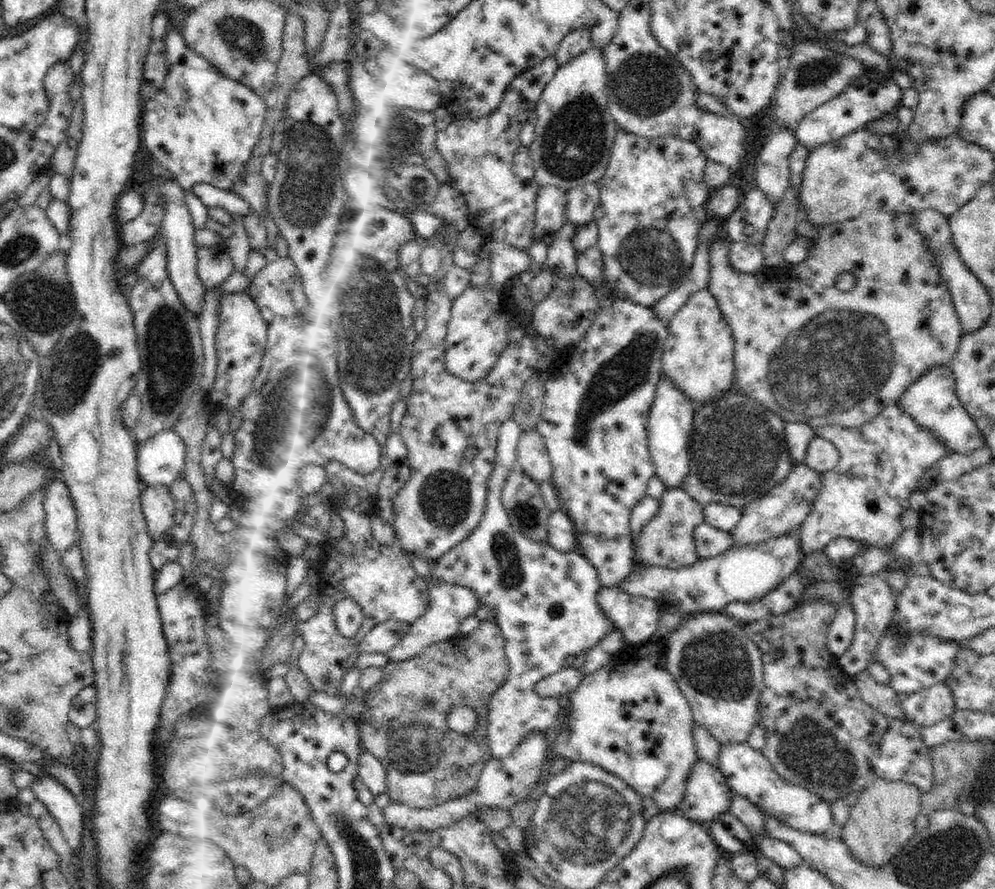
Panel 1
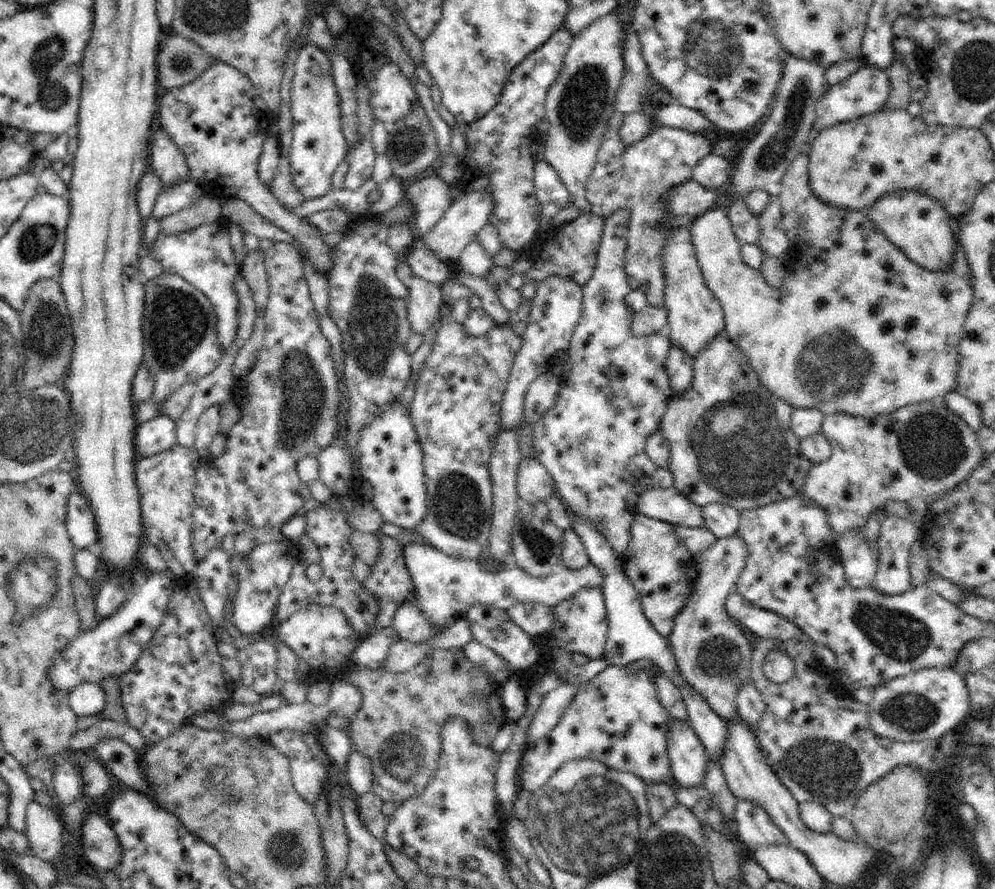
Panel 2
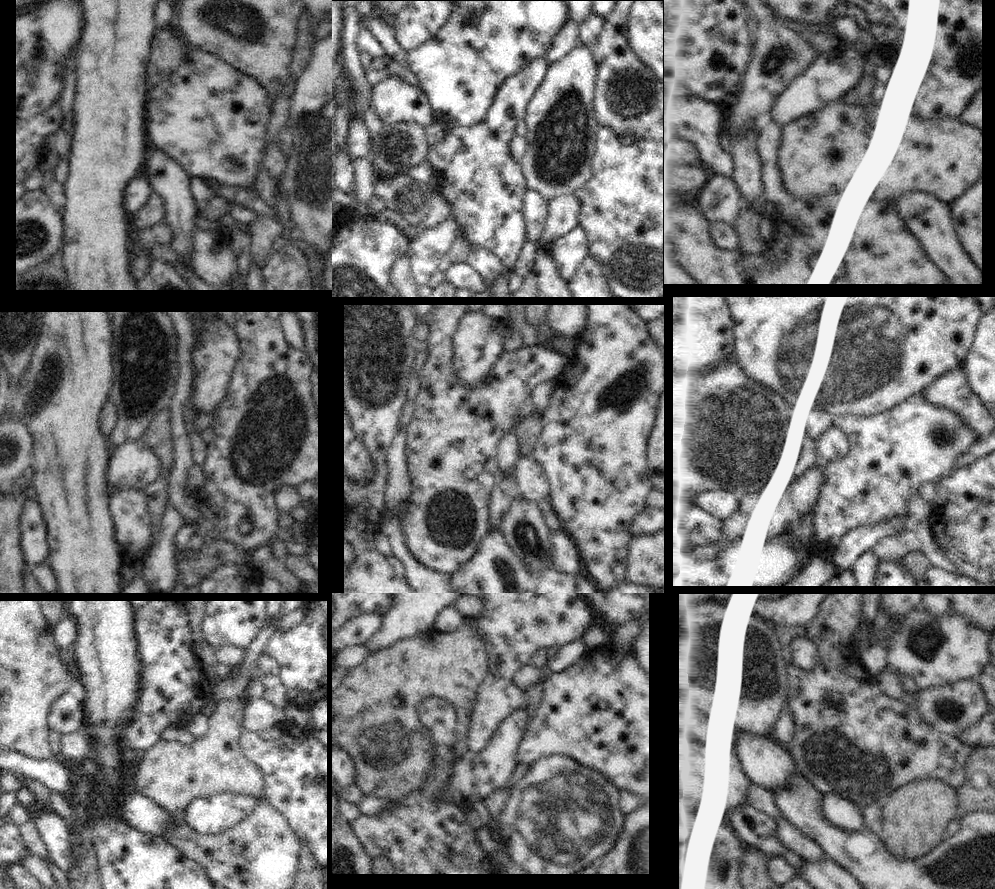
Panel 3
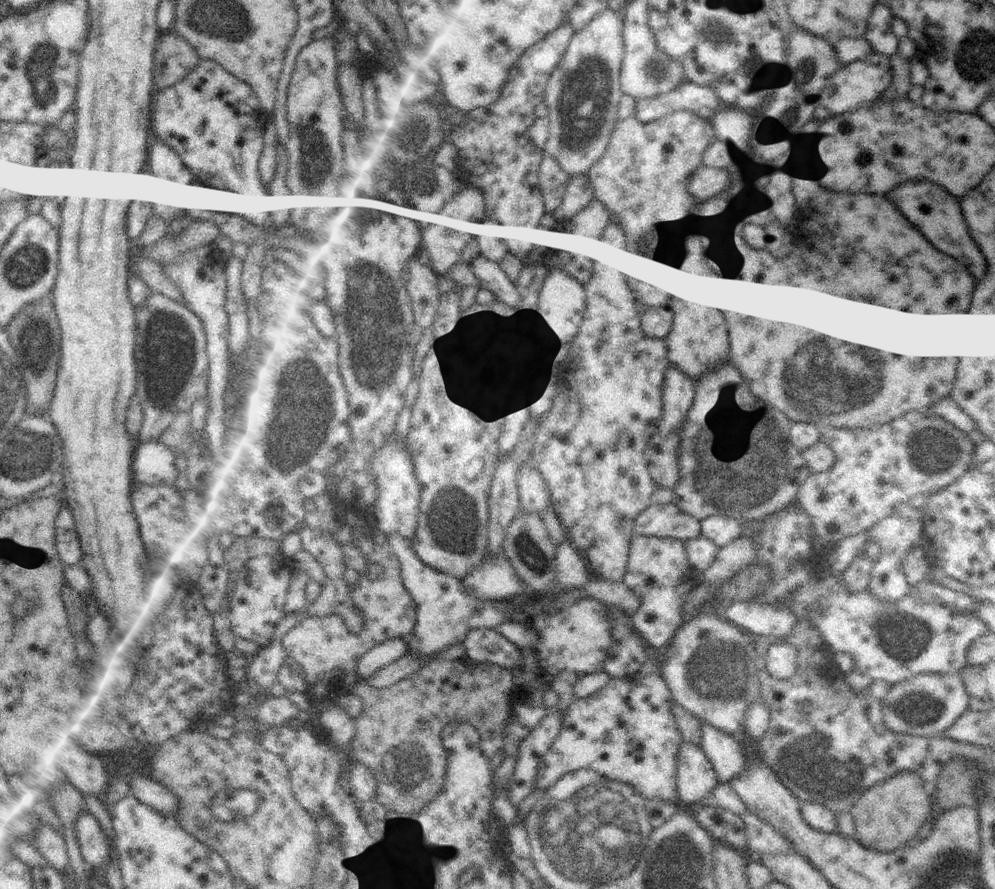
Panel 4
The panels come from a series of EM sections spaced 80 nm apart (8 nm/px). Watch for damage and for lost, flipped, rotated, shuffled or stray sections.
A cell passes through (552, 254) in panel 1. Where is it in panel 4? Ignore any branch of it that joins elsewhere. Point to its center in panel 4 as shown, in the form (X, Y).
(561, 311)

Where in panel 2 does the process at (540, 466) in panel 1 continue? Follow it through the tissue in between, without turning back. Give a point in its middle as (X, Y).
(535, 484)

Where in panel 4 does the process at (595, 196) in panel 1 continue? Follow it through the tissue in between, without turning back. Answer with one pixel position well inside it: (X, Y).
(580, 193)

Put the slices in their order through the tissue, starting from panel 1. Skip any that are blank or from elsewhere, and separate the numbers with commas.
1, 3, 4, 2

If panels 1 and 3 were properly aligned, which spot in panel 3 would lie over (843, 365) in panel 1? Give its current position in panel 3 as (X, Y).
(858, 358)

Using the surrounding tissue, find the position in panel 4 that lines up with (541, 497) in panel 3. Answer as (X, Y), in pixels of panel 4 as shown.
(541, 502)

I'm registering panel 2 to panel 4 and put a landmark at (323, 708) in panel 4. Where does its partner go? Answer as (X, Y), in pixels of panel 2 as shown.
(322, 699)

